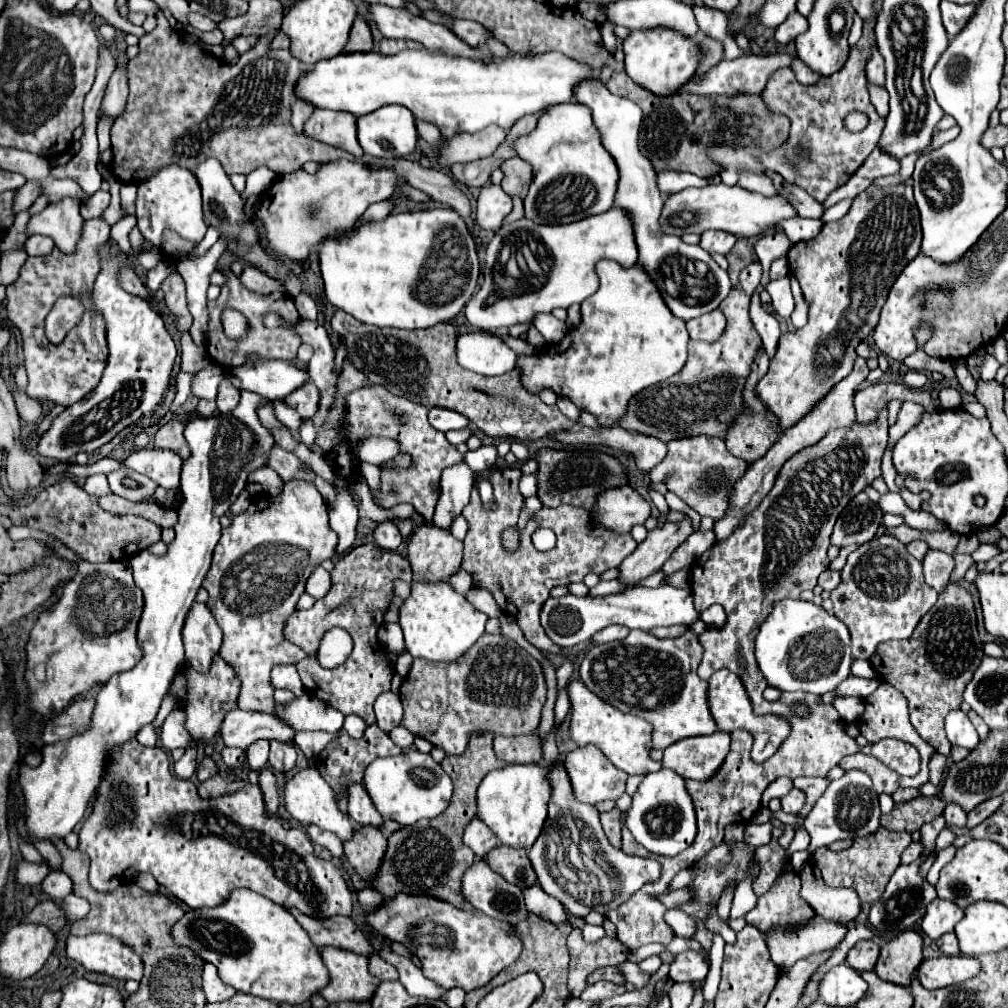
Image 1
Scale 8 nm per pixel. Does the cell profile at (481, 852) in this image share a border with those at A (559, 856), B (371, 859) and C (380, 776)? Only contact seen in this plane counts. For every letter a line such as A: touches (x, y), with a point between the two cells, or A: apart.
A: apart
B: apart
C: apart

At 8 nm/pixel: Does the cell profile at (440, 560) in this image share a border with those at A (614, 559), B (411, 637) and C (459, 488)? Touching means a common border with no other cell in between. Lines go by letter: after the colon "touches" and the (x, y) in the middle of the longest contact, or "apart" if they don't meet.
A: touches (462, 555)
B: touches (429, 582)
C: touches (438, 527)

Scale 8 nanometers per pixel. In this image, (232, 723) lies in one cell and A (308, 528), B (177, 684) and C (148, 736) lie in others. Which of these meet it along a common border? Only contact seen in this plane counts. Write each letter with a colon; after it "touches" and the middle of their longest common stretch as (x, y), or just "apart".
A: touches (255, 710)
B: touches (223, 718)
C: apart

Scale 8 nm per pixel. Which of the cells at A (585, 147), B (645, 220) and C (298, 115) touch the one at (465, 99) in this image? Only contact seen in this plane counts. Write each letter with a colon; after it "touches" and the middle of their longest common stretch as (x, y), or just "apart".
A: touches (557, 103)
B: touches (580, 83)
C: touches (307, 103)

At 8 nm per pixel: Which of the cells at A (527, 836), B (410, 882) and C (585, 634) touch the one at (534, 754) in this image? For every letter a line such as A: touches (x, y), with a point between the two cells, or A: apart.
A: touches (524, 763)
B: touches (494, 752)
C: apart

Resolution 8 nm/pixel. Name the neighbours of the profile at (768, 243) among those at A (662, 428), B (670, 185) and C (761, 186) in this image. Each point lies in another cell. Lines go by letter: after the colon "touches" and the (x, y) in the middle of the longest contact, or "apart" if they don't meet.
A: touches (761, 269)
B: apart
C: apart

